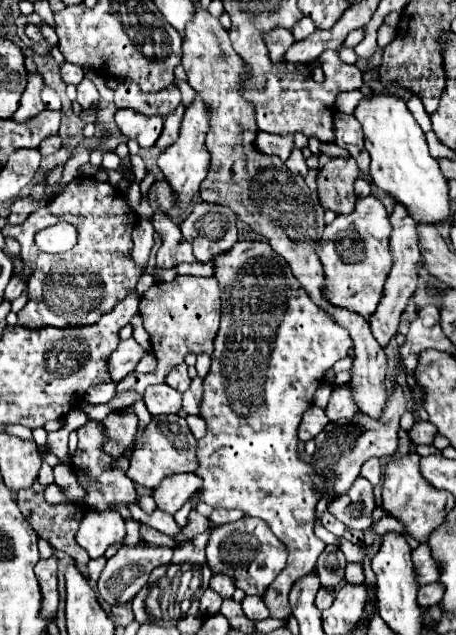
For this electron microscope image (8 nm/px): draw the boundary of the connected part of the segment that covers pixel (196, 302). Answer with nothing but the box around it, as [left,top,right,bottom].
[117,275,221,395]

